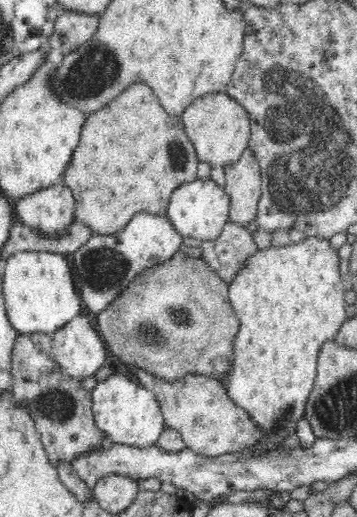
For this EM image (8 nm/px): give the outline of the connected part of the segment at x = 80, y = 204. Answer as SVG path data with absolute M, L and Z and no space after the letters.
M136 82L124 88L116 98L112 98L112 102L100 106L100 110L87 114L80 128L80 142L78 146L74 146L61 180L72 191L75 200L73 216L85 222L94 234L114 234L122 230L136 212L166 214L172 190L184 182L191 182L197 176L199 162L182 117L170 114L162 108L162 103L150 86L146 86L144 82Z

